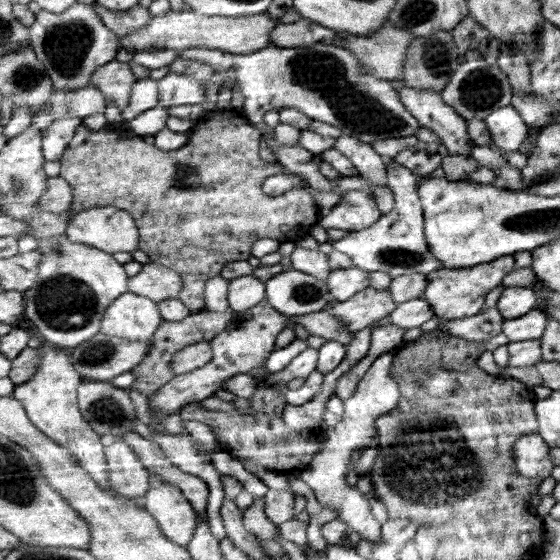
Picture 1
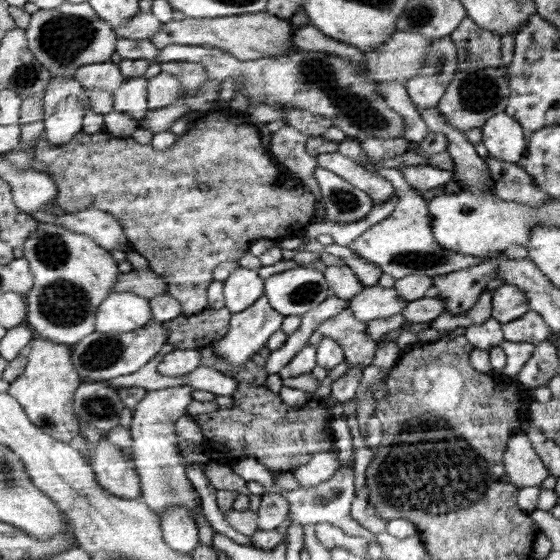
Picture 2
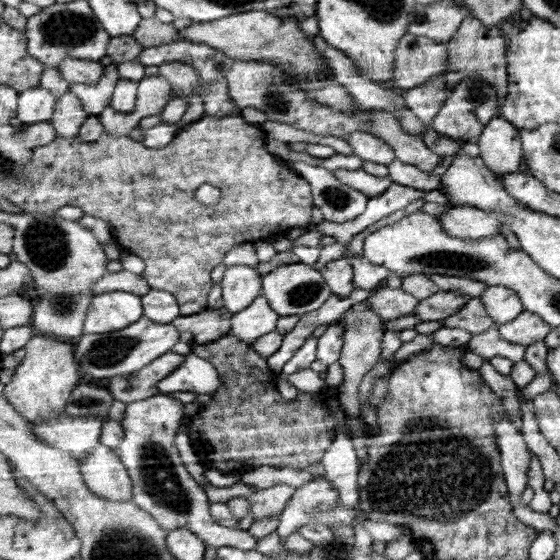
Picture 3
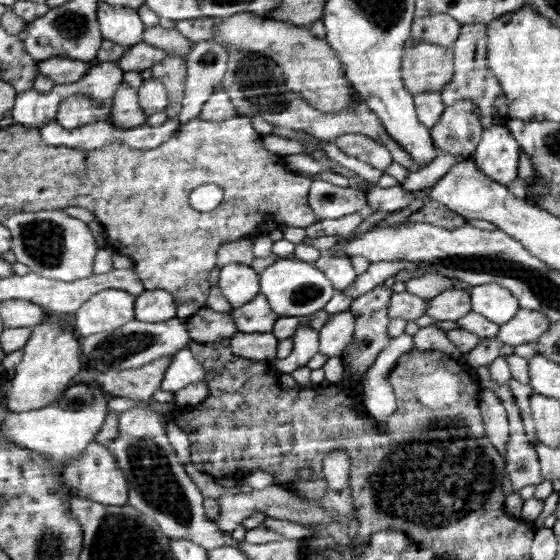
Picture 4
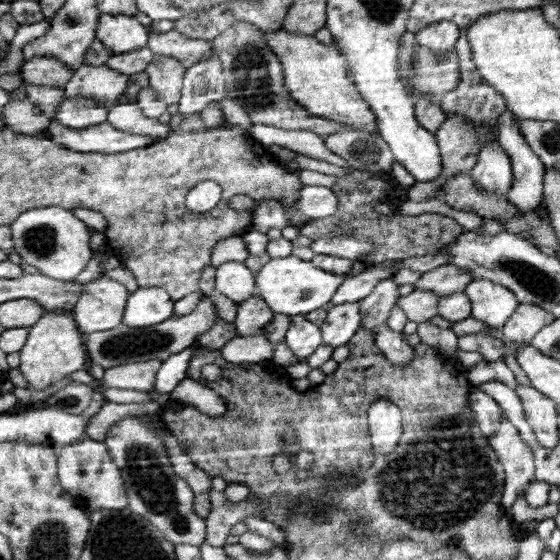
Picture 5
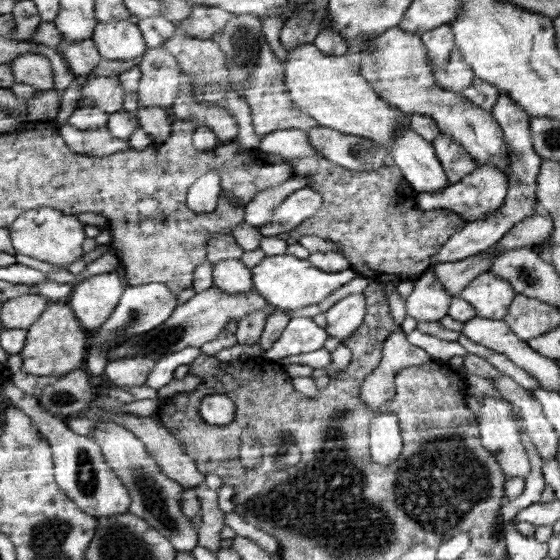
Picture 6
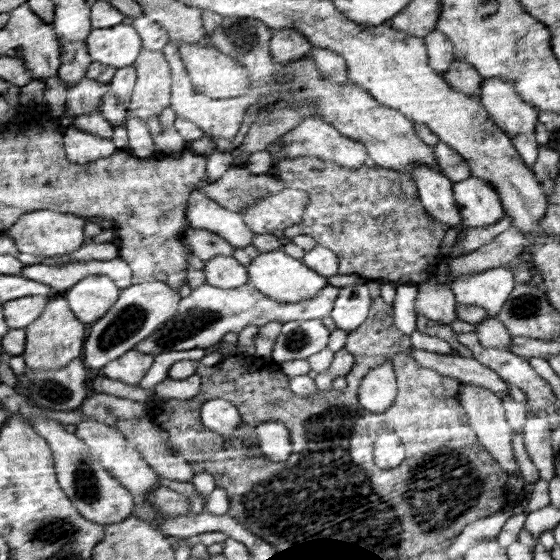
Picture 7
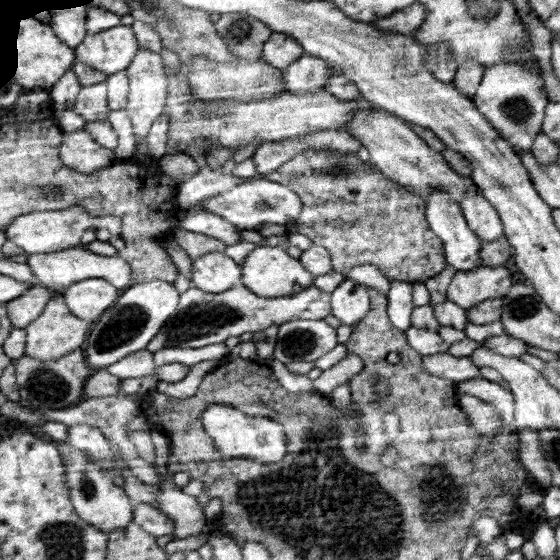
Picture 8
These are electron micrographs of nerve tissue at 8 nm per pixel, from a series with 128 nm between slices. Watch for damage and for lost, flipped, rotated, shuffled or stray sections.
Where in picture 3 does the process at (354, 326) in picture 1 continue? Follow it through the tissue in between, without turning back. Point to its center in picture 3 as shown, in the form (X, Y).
(390, 303)

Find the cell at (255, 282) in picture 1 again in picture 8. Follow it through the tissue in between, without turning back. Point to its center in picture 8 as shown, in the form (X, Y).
(215, 272)

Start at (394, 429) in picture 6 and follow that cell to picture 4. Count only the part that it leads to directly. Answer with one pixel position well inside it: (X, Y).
(379, 397)

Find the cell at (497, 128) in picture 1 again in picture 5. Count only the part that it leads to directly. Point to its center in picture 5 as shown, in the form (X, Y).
(495, 173)

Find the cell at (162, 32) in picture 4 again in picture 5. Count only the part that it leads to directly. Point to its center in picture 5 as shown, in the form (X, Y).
(186, 51)

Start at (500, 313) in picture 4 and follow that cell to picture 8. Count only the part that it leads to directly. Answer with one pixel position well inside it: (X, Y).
(469, 287)

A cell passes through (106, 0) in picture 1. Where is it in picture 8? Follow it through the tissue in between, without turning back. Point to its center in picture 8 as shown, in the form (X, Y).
(115, 51)

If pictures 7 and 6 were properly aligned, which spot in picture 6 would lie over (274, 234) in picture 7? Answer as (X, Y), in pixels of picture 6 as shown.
(274, 234)

